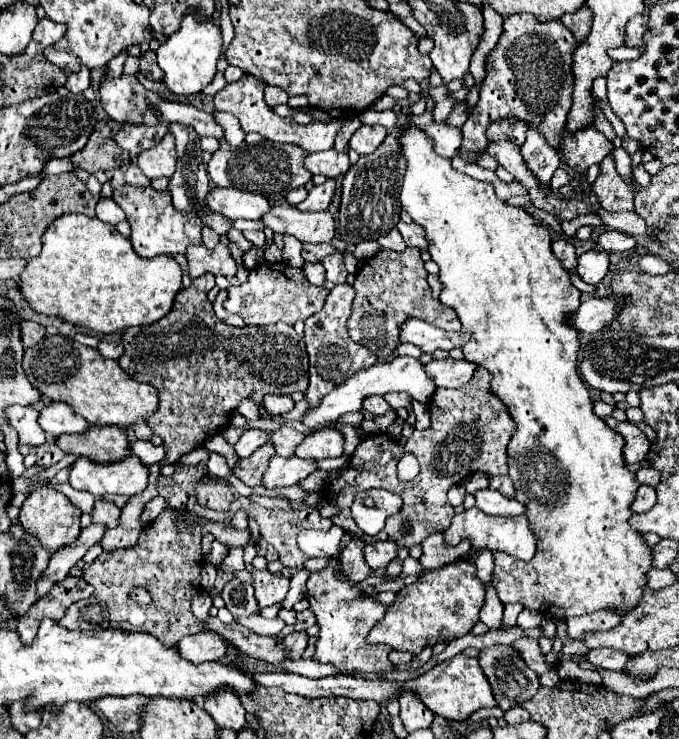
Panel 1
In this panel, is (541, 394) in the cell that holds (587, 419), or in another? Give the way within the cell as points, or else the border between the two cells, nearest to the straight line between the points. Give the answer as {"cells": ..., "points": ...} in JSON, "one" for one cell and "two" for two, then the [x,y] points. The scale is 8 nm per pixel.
{"cells":"one","points":[[564,409]]}

